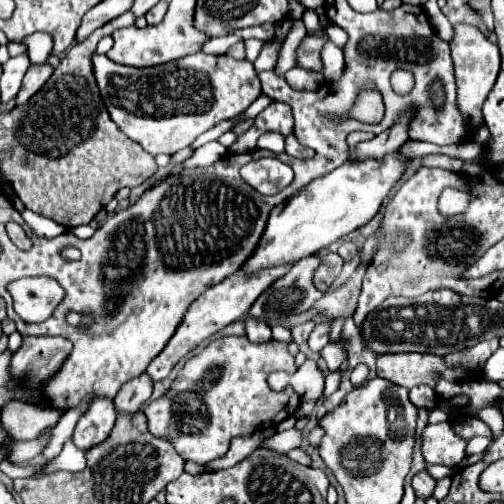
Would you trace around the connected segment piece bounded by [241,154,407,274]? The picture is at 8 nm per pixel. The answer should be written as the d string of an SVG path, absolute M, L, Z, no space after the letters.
M389 154L383 160L345 162L327 176L313 180L297 194L287 198L287 202L281 202L271 210L265 232L241 270L253 274L263 268L295 264L301 258L327 248L335 240L367 224L377 214L383 198L401 178L405 164L407 162L399 160L397 154Z

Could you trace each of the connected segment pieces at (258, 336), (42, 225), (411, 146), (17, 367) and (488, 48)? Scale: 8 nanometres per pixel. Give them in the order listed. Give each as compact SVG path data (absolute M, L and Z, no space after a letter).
M247 318L247 336L249 336L249 340L251 342L265 342L265 340L269 340L271 338L271 328L269 328L269 324L265 324L265 322L261 322L261 320L251 320L251 318Z
M23 210L23 218L35 230L35 234L43 236L43 238L53 238L53 236L59 236L67 230L65 226L57 224L55 220L47 218L47 216L41 216L41 214L35 214L31 210Z
M407 140L399 150L397 154L403 158L403 160L413 160L413 158L419 158L419 156L425 156L425 154L441 154L441 146L435 146L435 144L429 144L429 142L419 142L419 140Z
M23 336L23 344L21 348L13 354L13 366L11 372L25 376L27 382L31 382L31 386L41 384L45 378L49 378L51 374L57 372L57 368L63 364L65 356L69 356L73 344L61 336Z
M453 26L453 38L449 40L451 56L455 64L455 76L457 76L457 106L463 114L463 120L469 120L469 138L477 134L477 130L485 124L481 106L485 98L489 96L489 90L493 88L493 82L499 74L499 48L489 42L489 38L479 28L455 28Z

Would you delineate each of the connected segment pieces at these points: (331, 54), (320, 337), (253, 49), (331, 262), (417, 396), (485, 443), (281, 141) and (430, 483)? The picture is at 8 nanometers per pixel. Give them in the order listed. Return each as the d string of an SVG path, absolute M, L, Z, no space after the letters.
M329 40L321 51L321 58L323 60L323 76L325 81L333 82L338 80L345 67L342 49Z
M329 324L315 326L309 340L307 340L307 344L313 352L321 352L325 348L325 344L329 344Z
M249 38L249 40L245 40L245 58L249 60L249 62L255 62L255 58L259 56L259 52L261 52L261 48L263 48L263 40L255 40L255 38Z
M327 254L321 262L321 266L317 268L315 272L315 286L321 290L321 292L327 292L327 288L333 284L333 280L339 276L341 272L341 266L343 266L343 260L339 254Z
M425 384L413 386L413 388L409 390L409 400L411 400L417 408L433 408L435 402L437 402L433 388L431 388L431 386L425 386Z
M476 436L471 439L466 447L465 454L466 456L471 456L474 454L484 452L489 446L491 440L488 438L482 439L482 436Z
M265 134L259 138L257 148L271 150L273 154L283 154L285 152L285 138L281 134Z
M421 470L421 472L417 472L417 474L413 476L411 486L413 486L413 490L415 490L415 496L417 496L417 498L427 498L427 496L431 496L431 494L433 494L435 480L433 480L425 470Z

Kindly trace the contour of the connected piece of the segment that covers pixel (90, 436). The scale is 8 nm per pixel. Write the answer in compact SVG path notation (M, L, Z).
M97 398L97 402L93 402L91 408L79 418L71 436L73 444L83 452L101 444L105 438L109 438L115 418L117 412L113 402L107 398Z

